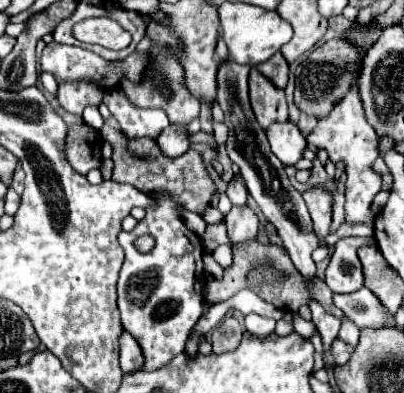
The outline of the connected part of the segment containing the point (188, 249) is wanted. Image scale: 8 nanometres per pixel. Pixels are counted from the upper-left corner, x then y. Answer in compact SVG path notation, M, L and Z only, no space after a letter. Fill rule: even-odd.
M155 197L159 207L147 209L143 221L131 233L121 231L119 243L125 249L125 263L119 273L119 311L127 333L135 337L145 355L143 371L155 371L167 365L177 353L185 349L191 327L203 315L203 245L197 233L191 233L179 217L179 205L169 197ZM155 231L155 249L151 253L139 253L133 247L137 235Z

